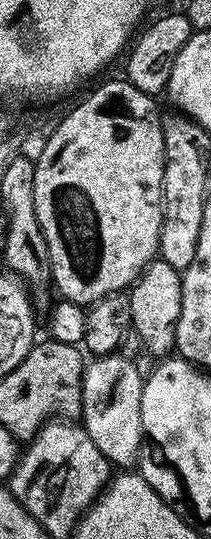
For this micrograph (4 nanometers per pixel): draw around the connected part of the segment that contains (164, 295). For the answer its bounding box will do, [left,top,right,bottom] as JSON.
[127,258,183,357]

